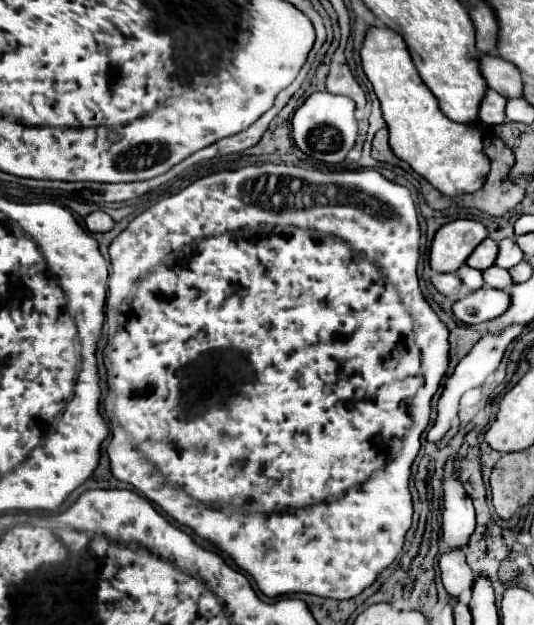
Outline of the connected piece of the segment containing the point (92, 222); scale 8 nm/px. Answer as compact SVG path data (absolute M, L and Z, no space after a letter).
M101 210L97 212L91 212L87 218L85 218L85 226L89 232L109 232L113 228L113 218Z

